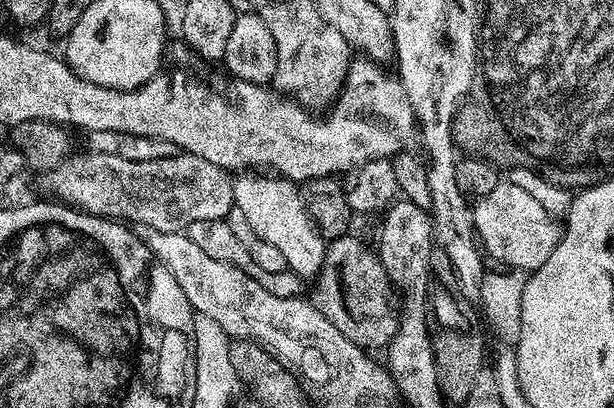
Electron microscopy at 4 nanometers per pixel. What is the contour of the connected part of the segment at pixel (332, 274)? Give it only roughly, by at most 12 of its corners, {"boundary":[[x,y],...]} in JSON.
{"boundary":[[348,232],[327,242],[313,301],[367,352],[401,314],[378,253]]}

